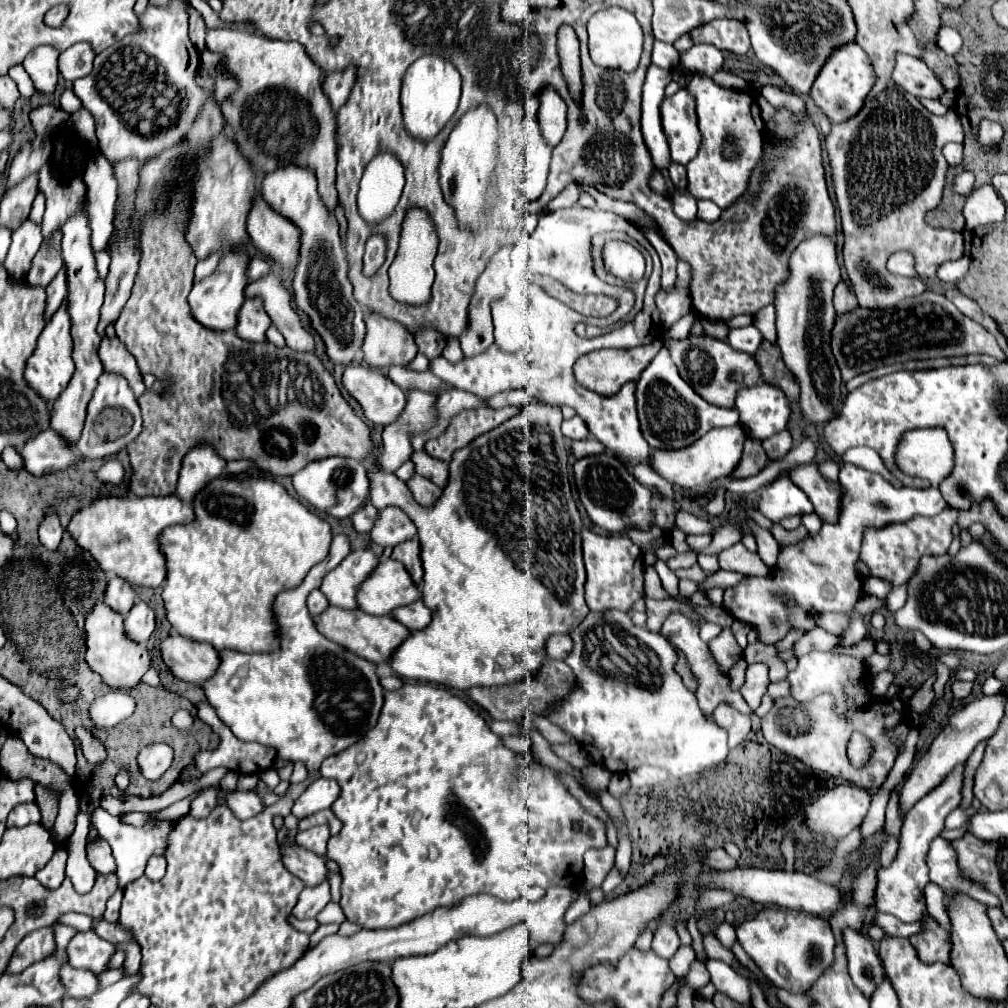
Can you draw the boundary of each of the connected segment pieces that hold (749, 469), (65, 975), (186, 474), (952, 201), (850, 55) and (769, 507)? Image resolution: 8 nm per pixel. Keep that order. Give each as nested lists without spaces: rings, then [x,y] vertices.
[[[748,438],[746,444],[744,444],[744,454],[742,454],[742,460],[736,468],[736,472],[732,474],[734,478],[748,478],[748,476],[754,476],[758,474],[770,460],[768,458],[762,458],[762,446],[758,440],[754,438]]]
[[[66,966],[60,972],[60,980],[66,988],[66,996],[72,998],[90,998],[94,992],[98,992],[98,978],[90,970],[80,970]]]
[[[200,446],[190,450],[182,460],[176,494],[184,502],[192,502],[198,490],[202,490],[210,480],[220,478],[224,466],[226,462],[210,446]]]
[[[950,168],[950,174],[948,174],[948,184],[946,184],[946,190],[944,190],[944,198],[942,198],[942,204],[928,212],[926,216],[926,222],[930,226],[936,226],[936,228],[948,228],[948,230],[962,230],[962,206],[964,206],[964,196],[962,194],[956,194],[952,190],[952,178],[956,176],[956,168]]]
[[[846,44],[838,50],[834,50],[834,54],[822,66],[822,70],[812,86],[812,100],[828,116],[828,120],[832,124],[840,124],[840,122],[846,122],[848,116],[854,116],[854,112],[858,112],[858,108],[862,108],[862,100],[868,96],[868,92],[876,80],[878,78],[874,76],[874,68],[870,64],[870,58],[866,56],[866,52],[858,44]]]
[[[782,474],[772,484],[766,486],[758,502],[758,510],[770,522],[780,522],[782,518],[788,518],[788,516],[796,516],[796,514],[804,516],[812,512],[812,504],[808,496],[786,474]]]

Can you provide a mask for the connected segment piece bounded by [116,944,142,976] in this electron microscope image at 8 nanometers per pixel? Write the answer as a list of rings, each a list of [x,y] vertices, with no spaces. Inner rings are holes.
[[[120,944],[120,946],[116,946],[116,948],[126,952],[126,962],[124,962],[126,974],[128,974],[128,976],[138,974],[138,968],[140,968],[140,956],[142,956],[138,944]]]

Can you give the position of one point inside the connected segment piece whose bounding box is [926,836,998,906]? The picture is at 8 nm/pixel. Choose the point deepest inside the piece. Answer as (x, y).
(941, 859)

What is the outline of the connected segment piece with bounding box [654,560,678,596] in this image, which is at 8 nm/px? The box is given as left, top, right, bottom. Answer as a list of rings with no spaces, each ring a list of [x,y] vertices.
[[[656,560],[654,568],[656,568],[656,572],[658,572],[660,580],[662,580],[662,588],[664,588],[668,594],[676,596],[676,594],[678,594],[678,578],[676,578],[676,574],[674,574],[674,572],[666,566],[666,562],[662,562],[662,560]]]

